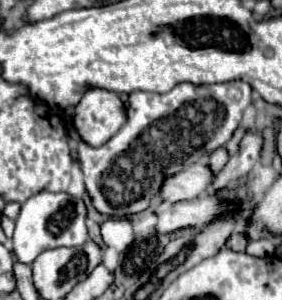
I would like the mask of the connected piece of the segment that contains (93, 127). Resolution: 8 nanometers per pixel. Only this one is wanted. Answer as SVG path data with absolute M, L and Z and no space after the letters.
M91 88L77 104L73 124L87 144L101 146L117 134L125 124L125 118L125 106L119 94L103 88Z

